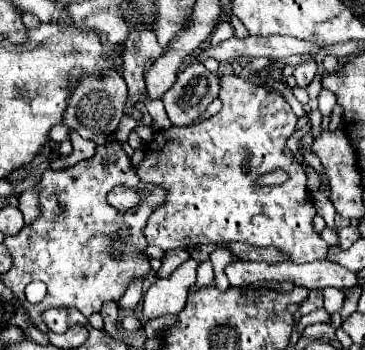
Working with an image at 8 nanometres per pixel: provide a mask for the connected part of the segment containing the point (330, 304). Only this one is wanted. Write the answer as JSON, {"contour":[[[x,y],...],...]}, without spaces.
{"contour":[[[327,287],[327,289],[323,289],[323,299],[325,299],[325,309],[333,315],[333,313],[341,311],[345,293],[339,291],[339,289],[335,289],[335,287]]]}

